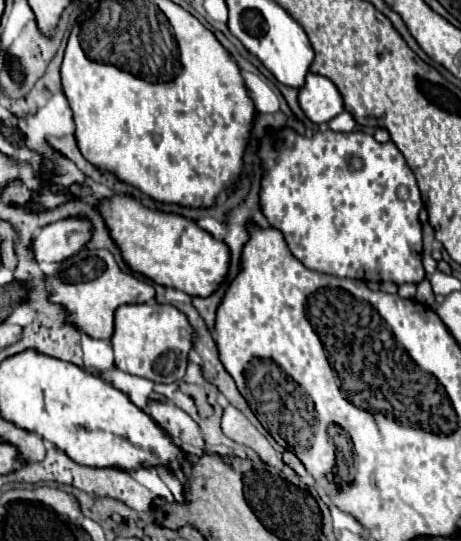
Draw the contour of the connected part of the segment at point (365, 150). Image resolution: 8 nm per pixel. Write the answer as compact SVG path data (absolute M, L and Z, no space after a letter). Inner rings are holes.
M268 128L258 140L258 160L264 170L258 192L260 210L268 224L284 234L290 252L306 268L340 278L394 282L398 286L424 280L422 226L418 220L424 204L414 172L392 140L380 144L366 132L334 132L330 128L308 138L292 128ZM350 158L358 158L362 166L358 170L350 168Z

